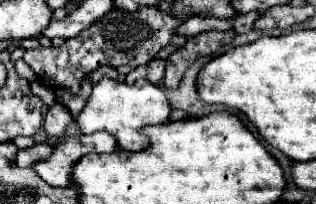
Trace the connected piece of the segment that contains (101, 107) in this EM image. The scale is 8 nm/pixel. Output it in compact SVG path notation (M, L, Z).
M100 79L92 85L92 93L86 99L84 109L74 119L80 133L92 133L92 131L108 131L114 135L120 149L126 151L140 151L148 145L148 139L140 135L140 129L146 125L158 125L166 123L170 115L170 105L164 95L164 89L158 85L152 85L146 79L138 79L134 85L120 83L116 79Z

